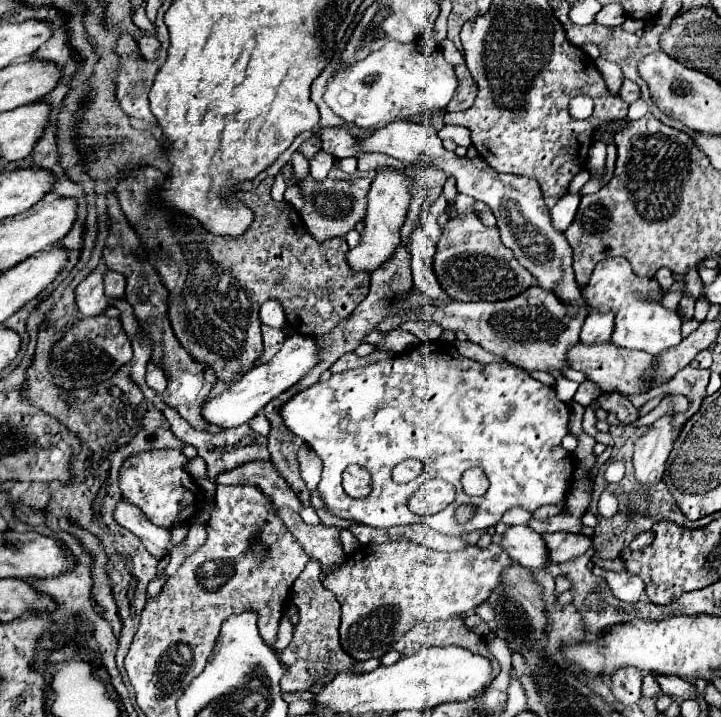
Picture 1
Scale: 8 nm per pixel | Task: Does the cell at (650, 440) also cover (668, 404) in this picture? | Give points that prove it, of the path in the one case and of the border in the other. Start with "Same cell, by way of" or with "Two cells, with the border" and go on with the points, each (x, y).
Two cells, with the border (650, 426), (658, 418), (668, 414), (668, 412), (675, 414)

